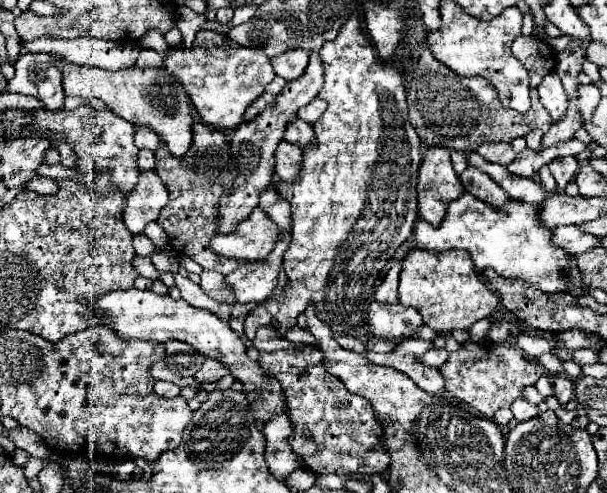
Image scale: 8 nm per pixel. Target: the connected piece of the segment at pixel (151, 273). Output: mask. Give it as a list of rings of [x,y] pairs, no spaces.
[[[135,257],[135,263],[133,265],[135,265],[135,271],[141,277],[147,277],[147,279],[153,279],[153,281],[159,279],[159,271],[151,263],[151,257]]]

